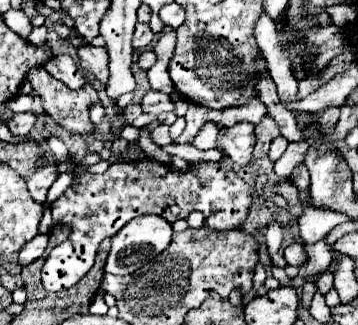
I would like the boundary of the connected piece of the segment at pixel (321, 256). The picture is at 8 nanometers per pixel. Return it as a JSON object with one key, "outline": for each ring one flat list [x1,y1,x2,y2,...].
{"outline":[[318,241,312,245,312,249,306,251,308,251,308,265,304,271,304,281,314,281,328,269,328,263,332,261,332,249,328,247,326,241]]}

